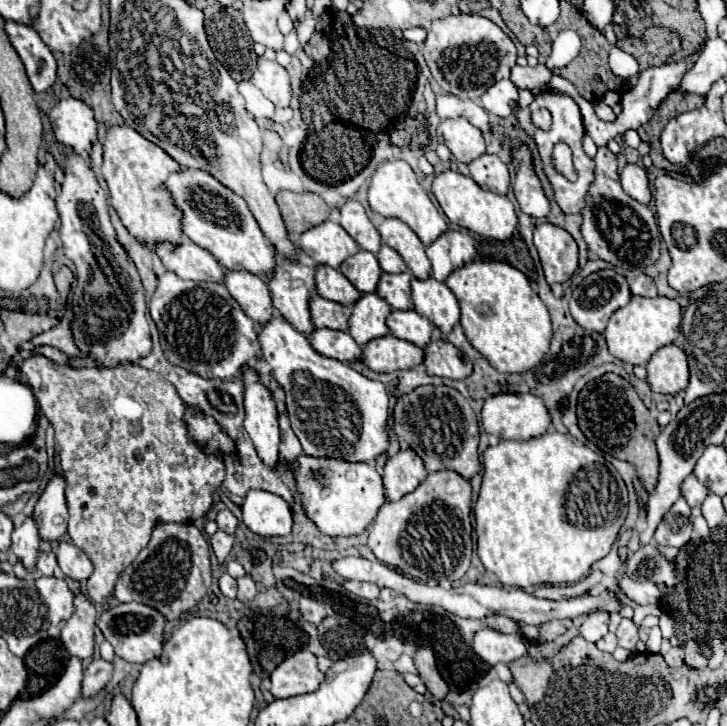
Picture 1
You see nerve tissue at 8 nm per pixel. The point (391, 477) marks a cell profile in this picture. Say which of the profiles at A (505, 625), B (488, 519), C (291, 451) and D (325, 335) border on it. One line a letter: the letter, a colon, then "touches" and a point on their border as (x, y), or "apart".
A: apart
B: apart
C: apart
D: apart

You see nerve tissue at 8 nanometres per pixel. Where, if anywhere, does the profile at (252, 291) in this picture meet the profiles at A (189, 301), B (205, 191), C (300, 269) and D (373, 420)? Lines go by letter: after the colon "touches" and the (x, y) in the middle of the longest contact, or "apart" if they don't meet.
A: touches (240, 305)
B: touches (248, 272)
C: touches (271, 298)
D: touches (268, 321)

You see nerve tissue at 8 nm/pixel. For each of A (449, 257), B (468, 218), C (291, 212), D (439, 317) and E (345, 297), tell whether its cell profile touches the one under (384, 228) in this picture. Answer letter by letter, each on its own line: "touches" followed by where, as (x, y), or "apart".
A: touches (428, 260)
B: apart
C: apart
D: touches (420, 278)
E: apart

